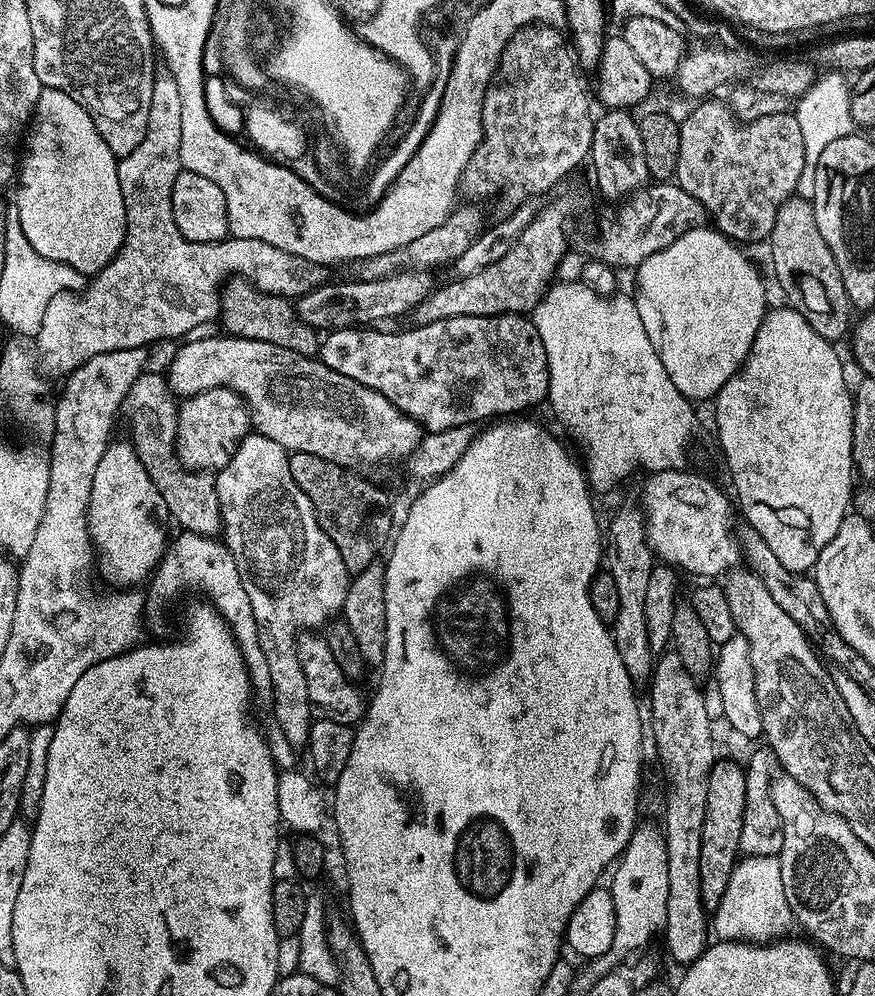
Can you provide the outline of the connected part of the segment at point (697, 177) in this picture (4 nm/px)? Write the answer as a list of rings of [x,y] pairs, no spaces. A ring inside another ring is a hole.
[[[704,98],[699,101],[700,104],[685,120],[679,121],[680,141],[678,142],[678,166],[674,177],[675,183],[680,185],[682,190],[686,190],[686,194],[690,194],[690,198],[698,198],[698,202],[704,207],[705,213],[710,217],[711,223],[716,231],[720,232],[729,240],[741,245],[756,244],[767,241],[774,230],[774,218],[778,218],[778,210],[782,206],[782,202],[789,200],[792,196],[797,195],[800,179],[806,176],[804,163],[806,162],[806,150],[802,146],[802,129],[798,126],[798,118],[791,112],[779,112],[778,114],[770,114],[763,116],[754,121],[748,121],[743,124],[737,120],[736,115],[729,110],[727,103],[720,98]]]

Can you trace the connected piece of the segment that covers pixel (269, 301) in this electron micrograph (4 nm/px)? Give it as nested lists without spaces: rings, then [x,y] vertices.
[[[236,274],[224,281],[220,289],[219,323],[224,323],[225,333],[250,338],[258,342],[270,342],[286,350],[294,350],[303,356],[315,357],[320,351],[322,336],[317,329],[302,322],[296,313],[293,301],[287,296],[272,296],[269,292],[260,292],[255,286]]]

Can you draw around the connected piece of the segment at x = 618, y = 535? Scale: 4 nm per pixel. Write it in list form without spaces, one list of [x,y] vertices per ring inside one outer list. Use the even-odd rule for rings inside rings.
[[[639,507],[636,508],[620,508],[612,516],[612,521],[606,524],[606,571],[614,578],[614,583],[618,589],[618,618],[610,625],[612,636],[616,639],[616,649],[618,654],[622,654],[622,662],[626,666],[626,670],[630,674],[633,682],[648,682],[652,678],[652,671],[654,665],[654,653],[650,642],[648,641],[648,631],[646,630],[646,586],[650,586],[650,574],[654,567],[654,553],[652,547],[648,544],[648,535],[644,529],[644,514]]]

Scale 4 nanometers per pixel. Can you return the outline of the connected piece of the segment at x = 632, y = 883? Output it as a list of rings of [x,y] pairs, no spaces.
[[[637,827],[632,833],[632,841],[626,845],[620,859],[611,869],[612,884],[610,891],[613,898],[613,942],[605,956],[595,957],[591,961],[593,977],[604,976],[618,964],[625,963],[633,955],[635,948],[644,948],[652,940],[652,935],[659,933],[666,918],[666,894],[670,892],[670,866],[666,858],[666,842],[663,831],[659,827]]]

